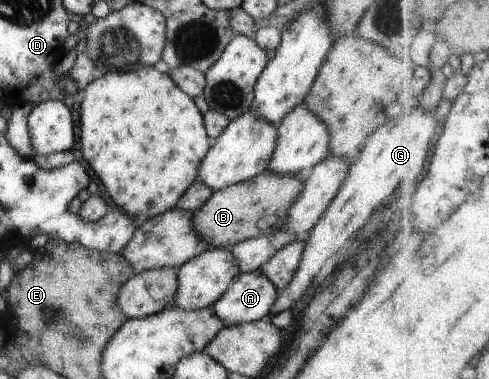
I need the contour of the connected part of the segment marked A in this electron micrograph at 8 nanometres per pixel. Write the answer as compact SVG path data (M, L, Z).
M260 269L240 273L213 304L213 311L225 326L257 321L270 314L279 292Z

